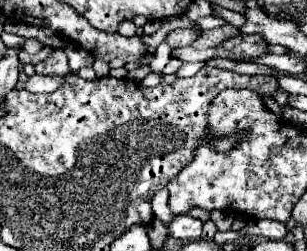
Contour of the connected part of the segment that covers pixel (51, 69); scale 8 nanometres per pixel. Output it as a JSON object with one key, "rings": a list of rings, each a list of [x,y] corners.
{"rings":[[[60,47],[54,49],[44,61],[36,63],[34,69],[36,69],[38,75],[68,75],[70,73],[68,57]]]}

